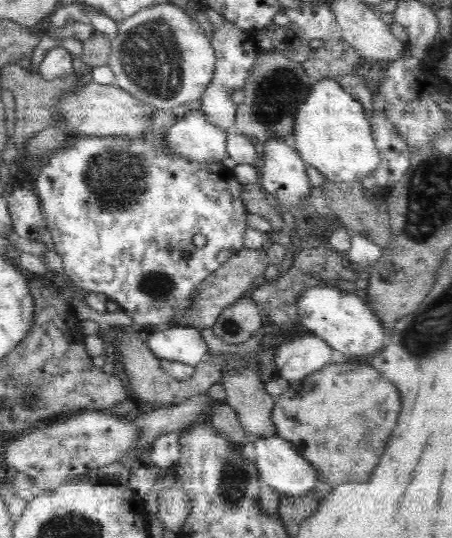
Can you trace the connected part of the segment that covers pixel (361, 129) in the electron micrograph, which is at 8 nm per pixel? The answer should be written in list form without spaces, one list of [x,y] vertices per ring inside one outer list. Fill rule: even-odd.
[[[335,79],[314,81],[310,95],[296,111],[292,139],[303,162],[334,184],[360,182],[380,166],[378,148],[363,105]]]

